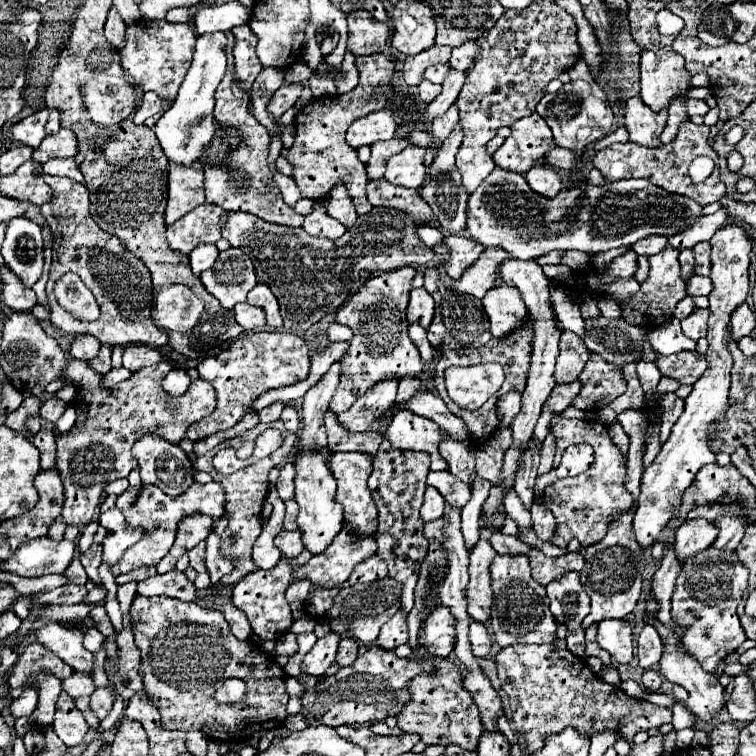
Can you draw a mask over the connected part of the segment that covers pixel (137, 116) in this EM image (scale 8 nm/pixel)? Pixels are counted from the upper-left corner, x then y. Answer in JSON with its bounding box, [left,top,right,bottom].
[133,93,170,125]

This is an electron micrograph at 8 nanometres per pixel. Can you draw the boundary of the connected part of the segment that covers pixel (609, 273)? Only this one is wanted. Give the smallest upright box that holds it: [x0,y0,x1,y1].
[606,249,638,281]

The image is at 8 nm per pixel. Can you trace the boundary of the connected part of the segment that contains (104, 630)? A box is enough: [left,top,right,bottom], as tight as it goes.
[89,607,114,637]

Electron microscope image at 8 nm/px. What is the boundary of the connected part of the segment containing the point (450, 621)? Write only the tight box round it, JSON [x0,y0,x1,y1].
[418,605,456,657]

